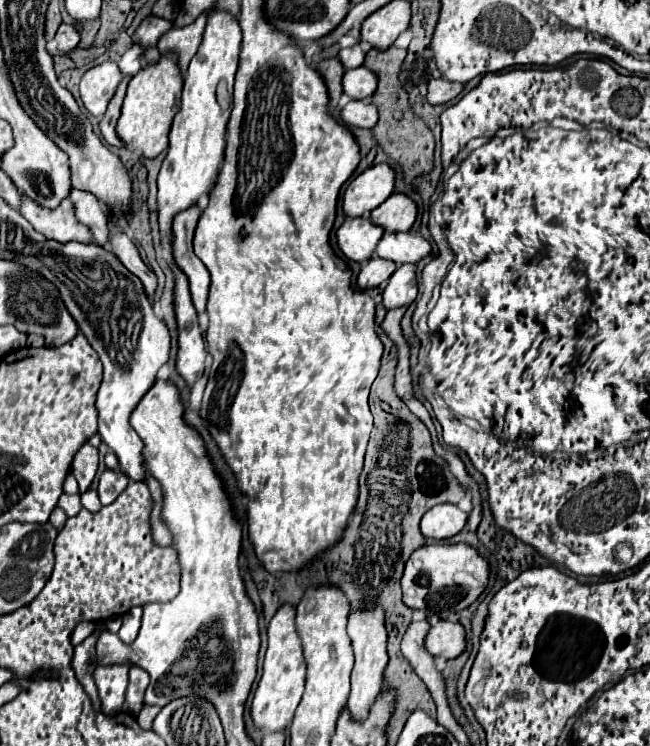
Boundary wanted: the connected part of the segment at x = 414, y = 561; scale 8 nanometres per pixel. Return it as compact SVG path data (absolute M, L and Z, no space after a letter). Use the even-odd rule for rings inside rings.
M466 543L456 545L424 545L416 549L404 569L402 593L404 603L410 609L418 609L426 615L438 615L446 619L452 613L458 613L484 593L490 575L490 561L480 555L474 547Z

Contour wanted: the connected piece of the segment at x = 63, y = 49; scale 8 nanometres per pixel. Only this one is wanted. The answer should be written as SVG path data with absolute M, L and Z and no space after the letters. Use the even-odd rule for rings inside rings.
M60 25L58 33L56 33L56 43L58 43L58 51L60 53L68 53L72 49L78 47L78 41L80 41L80 35L78 35L78 29L74 25Z

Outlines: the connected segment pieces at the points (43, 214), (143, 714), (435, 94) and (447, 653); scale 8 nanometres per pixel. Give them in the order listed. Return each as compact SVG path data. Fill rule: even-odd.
M22 195L22 209L20 213L30 221L30 225L42 233L48 239L54 239L58 243L92 243L92 231L90 227L82 225L74 215L74 205L70 199L64 199L58 209L40 209L40 205L34 205L34 201L28 201L28 197Z
M144 705L142 707L142 711L140 711L140 715L138 715L138 725L142 727L142 729L152 729L152 721L154 721L154 717L158 715L158 707L150 707L150 705Z
M432 79L428 83L428 103L442 105L452 101L464 89L462 83L452 83L448 79Z
M438 621L426 637L426 649L434 657L456 659L466 649L464 627L460 623L452 623L452 621Z

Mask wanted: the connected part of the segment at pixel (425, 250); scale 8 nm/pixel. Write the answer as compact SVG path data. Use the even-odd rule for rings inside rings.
M384 233L376 247L376 255L396 265L418 263L430 253L430 243L418 233Z

